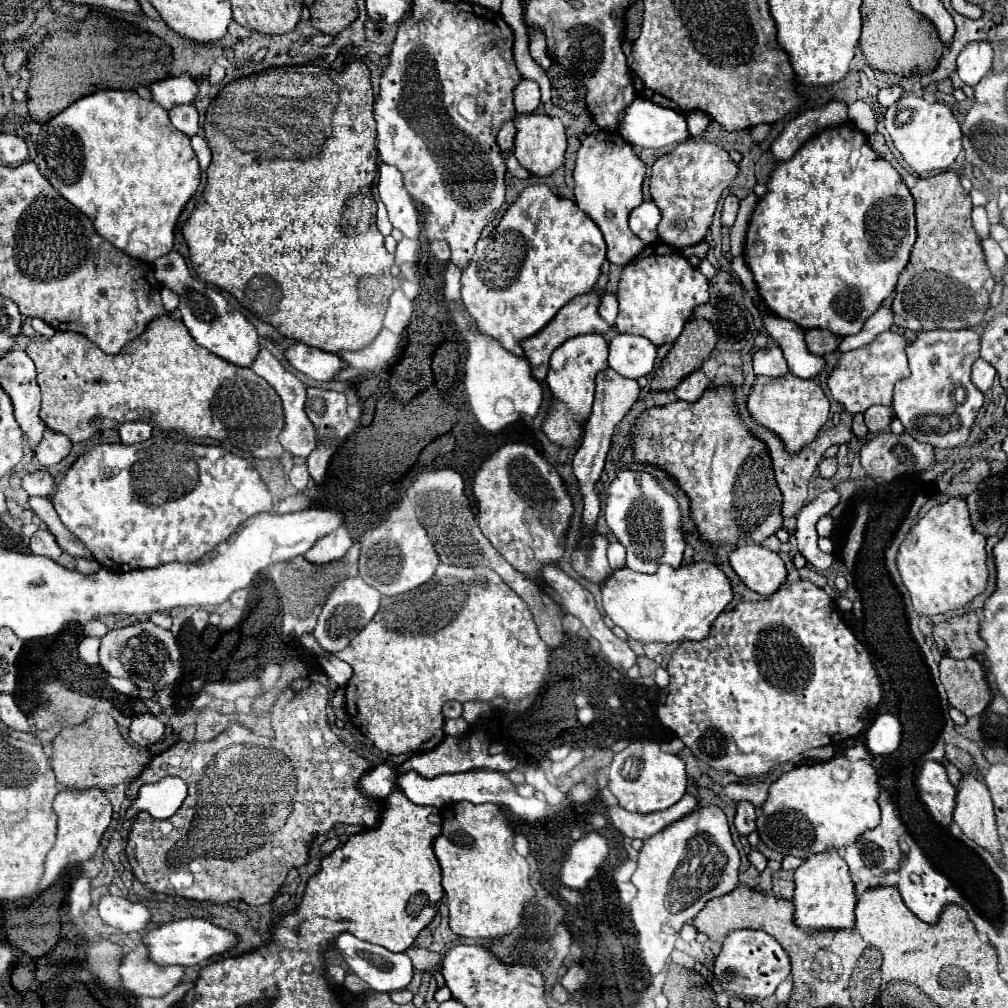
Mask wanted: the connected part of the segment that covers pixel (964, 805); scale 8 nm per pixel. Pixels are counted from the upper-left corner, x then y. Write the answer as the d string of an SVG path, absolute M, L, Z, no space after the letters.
M972 770L964 772L960 784L956 786L956 808L952 820L970 840L1000 858L1000 842L996 832L992 798L988 788L976 778Z

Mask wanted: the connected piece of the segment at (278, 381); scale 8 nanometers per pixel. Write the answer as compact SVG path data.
M260 350L258 358L254 360L252 364L254 372L258 376L262 376L266 382L270 382L270 386L276 390L276 394L280 396L282 400L282 410L284 410L284 428L280 432L280 444L286 452L290 452L292 456L302 456L302 458L308 458L308 454L314 450L316 446L316 432L314 432L314 426L310 424L306 412L304 412L304 402L306 402L306 386L292 374L288 372L268 350Z

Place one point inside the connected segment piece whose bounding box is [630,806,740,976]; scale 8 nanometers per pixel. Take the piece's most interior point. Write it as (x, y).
(693, 860)

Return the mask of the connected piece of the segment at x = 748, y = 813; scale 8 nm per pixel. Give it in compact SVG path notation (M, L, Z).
M738 802L736 804L736 818L734 818L734 826L738 830L738 834L742 836L748 836L756 826L754 826L754 820L756 820L756 806L752 802Z

